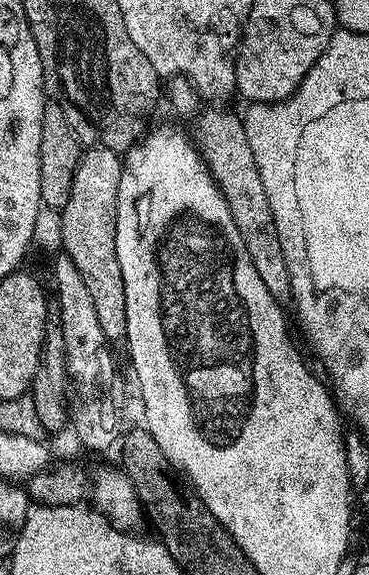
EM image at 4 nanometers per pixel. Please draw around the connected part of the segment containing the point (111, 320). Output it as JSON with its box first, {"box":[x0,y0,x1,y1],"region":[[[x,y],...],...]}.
{"box":[59,146,127,344],"region":[[[89,146],[84,151],[75,168],[75,176],[71,180],[71,196],[67,204],[59,211],[61,215],[62,240],[60,249],[75,262],[87,292],[91,292],[91,301],[95,304],[95,313],[99,316],[99,328],[103,328],[103,336],[110,344],[125,342],[127,332],[127,296],[123,284],[123,268],[119,268],[119,256],[115,252],[115,216],[119,200],[119,180],[121,179],[122,155],[111,148]]]}

